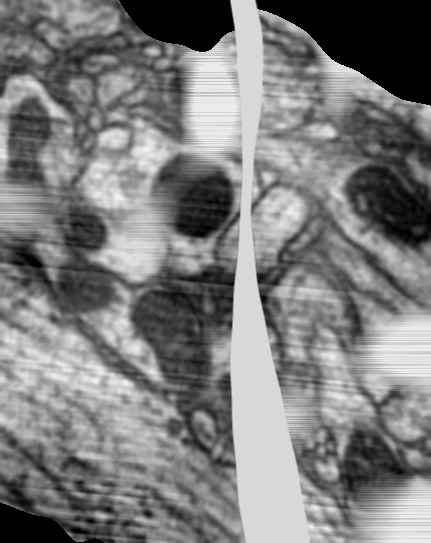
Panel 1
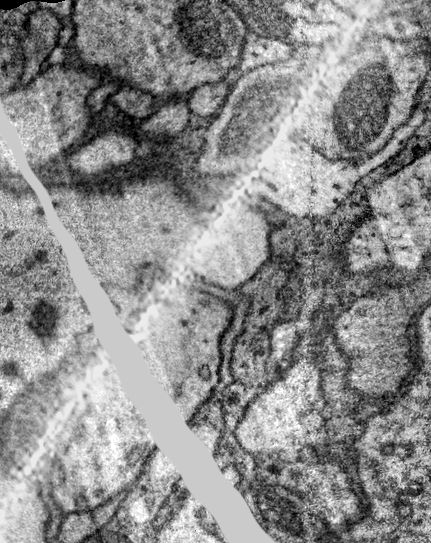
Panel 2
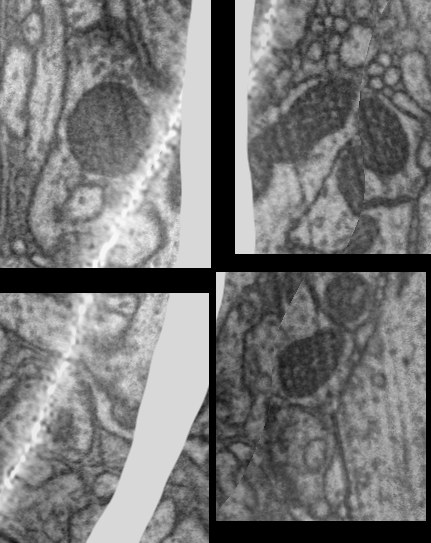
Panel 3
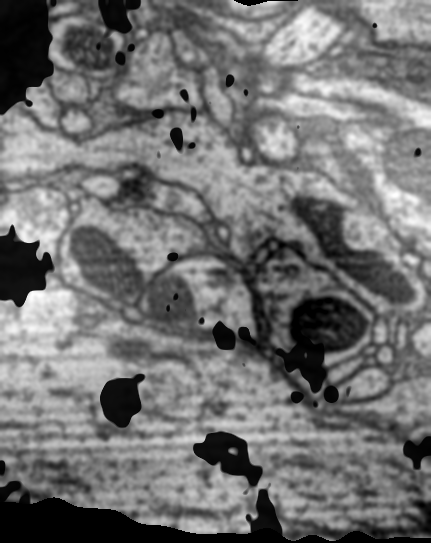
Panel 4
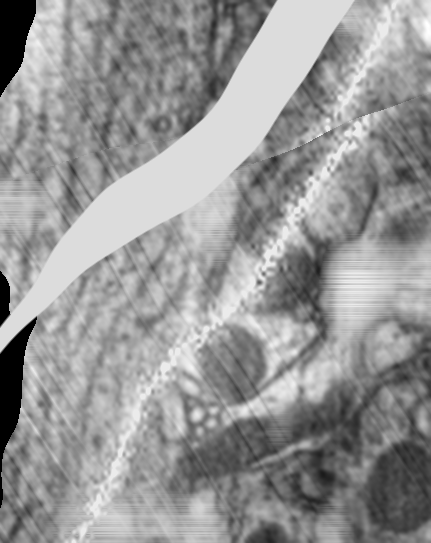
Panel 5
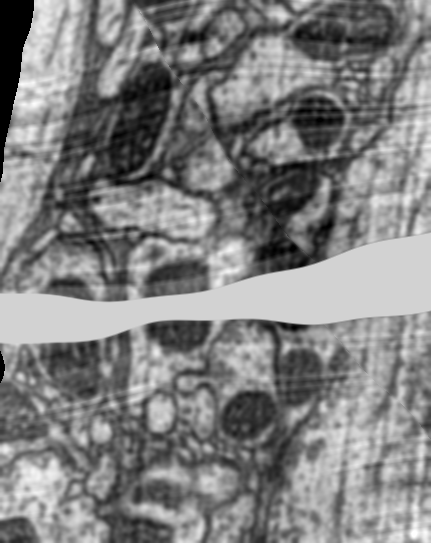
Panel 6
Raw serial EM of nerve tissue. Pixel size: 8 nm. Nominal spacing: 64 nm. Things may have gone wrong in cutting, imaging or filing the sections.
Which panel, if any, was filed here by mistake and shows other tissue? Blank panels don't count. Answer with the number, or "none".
2

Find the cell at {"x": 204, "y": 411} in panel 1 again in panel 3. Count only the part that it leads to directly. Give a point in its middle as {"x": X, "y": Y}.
{"x": 430, "y": 157}

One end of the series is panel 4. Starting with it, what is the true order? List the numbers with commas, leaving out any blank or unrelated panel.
4, 3, 5, 6, 1

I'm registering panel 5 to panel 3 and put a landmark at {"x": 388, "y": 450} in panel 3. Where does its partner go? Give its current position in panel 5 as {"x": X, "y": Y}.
{"x": 168, "y": 59}

